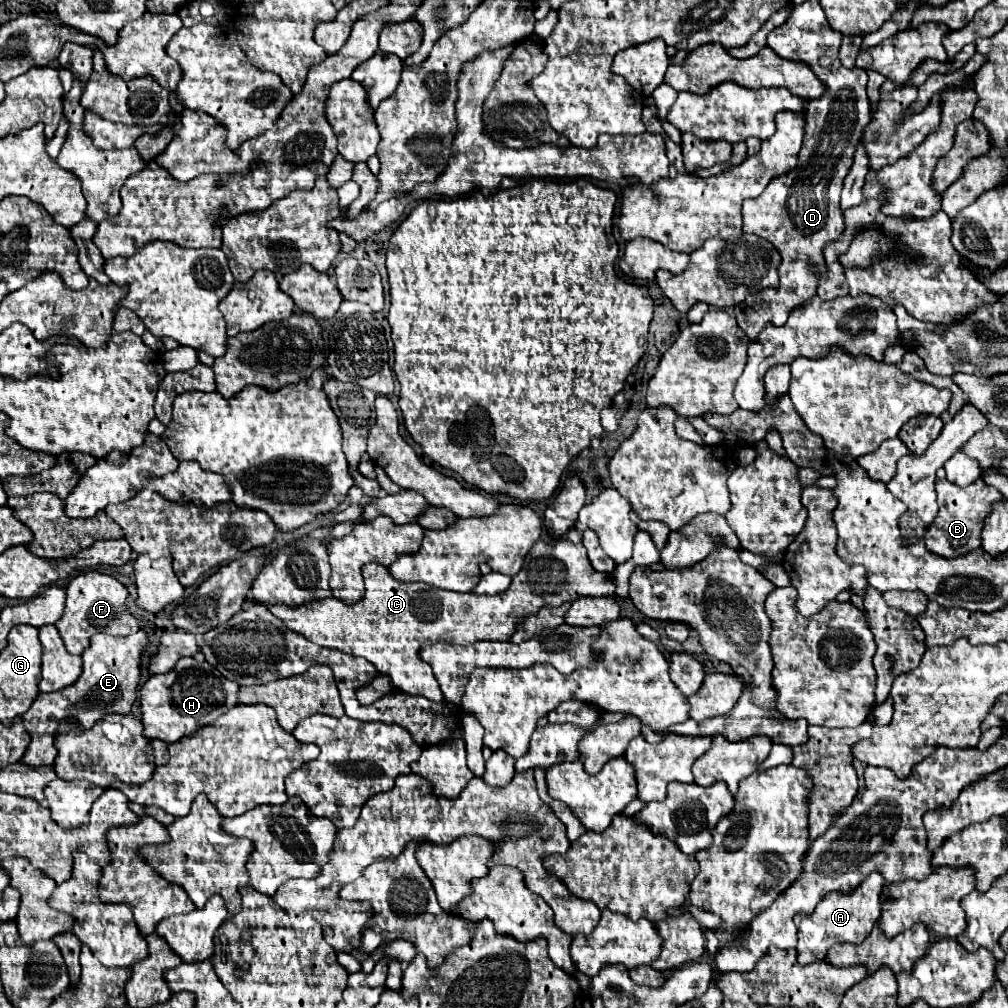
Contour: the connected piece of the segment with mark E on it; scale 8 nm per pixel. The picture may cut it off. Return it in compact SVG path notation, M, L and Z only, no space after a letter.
M139 630L131 636L109 636L97 634L91 640L91 646L83 652L83 674L75 684L65 690L39 694L31 708L23 714L23 726L33 736L41 734L55 736L57 722L61 718L73 718L83 728L91 728L107 712L129 714L133 702L137 700L137 686L141 678L141 658L149 648L149 638L145 630Z

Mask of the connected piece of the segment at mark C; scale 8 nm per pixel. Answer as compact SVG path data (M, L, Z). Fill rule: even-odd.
M565 538L555 542L537 540L529 550L529 556L525 556L521 570L513 576L511 586L493 596L449 592L421 582L401 584L381 564L365 564L363 578L365 596L357 604L325 598L297 608L283 604L267 608L281 618L289 630L303 634L313 644L363 656L375 664L381 674L389 676L395 688L413 696L425 696L433 702L443 696L433 676L433 668L419 656L421 646L435 642L473 644L477 640L509 640L517 630L517 624L543 606L561 606L563 602L573 602L581 596L615 596L613 580L607 574L593 570L585 556L585 546Z

